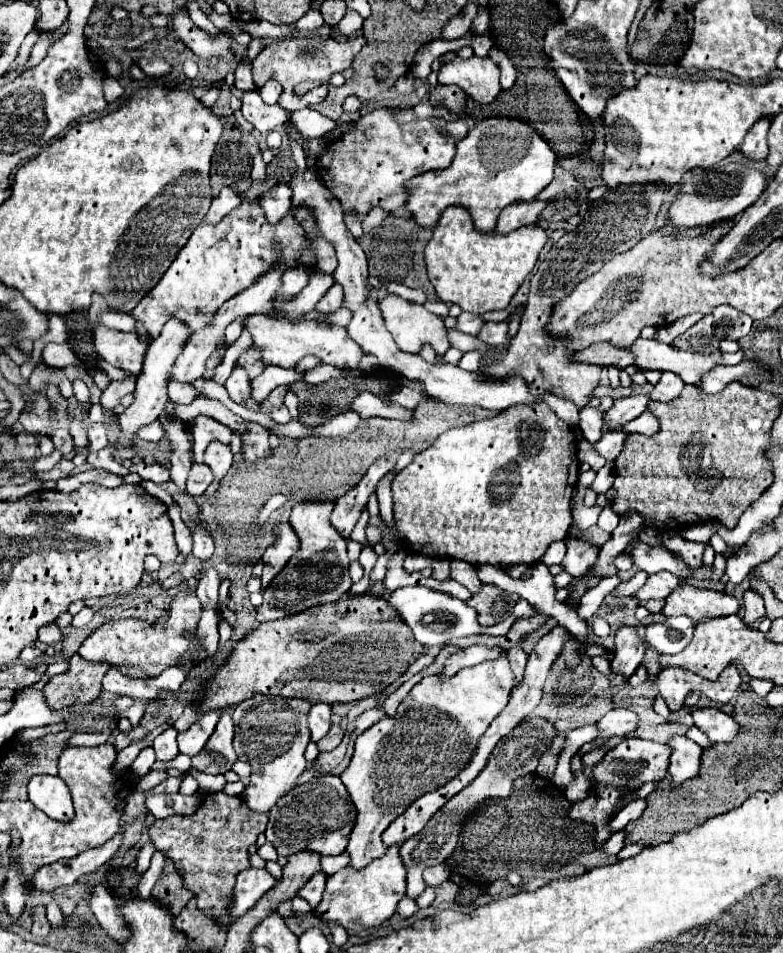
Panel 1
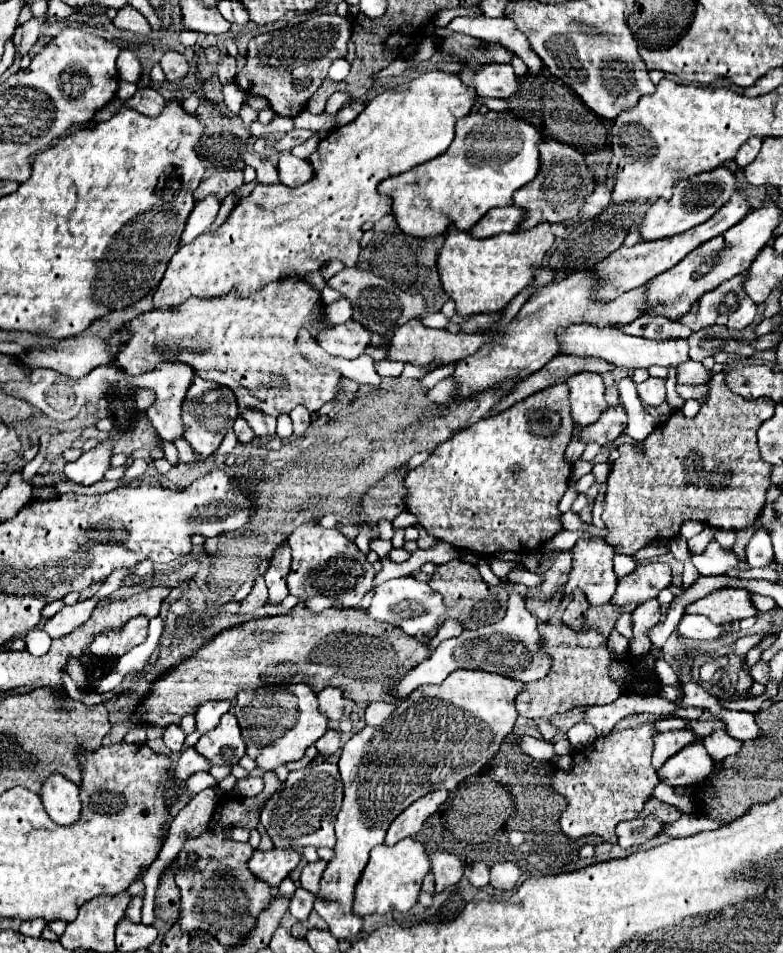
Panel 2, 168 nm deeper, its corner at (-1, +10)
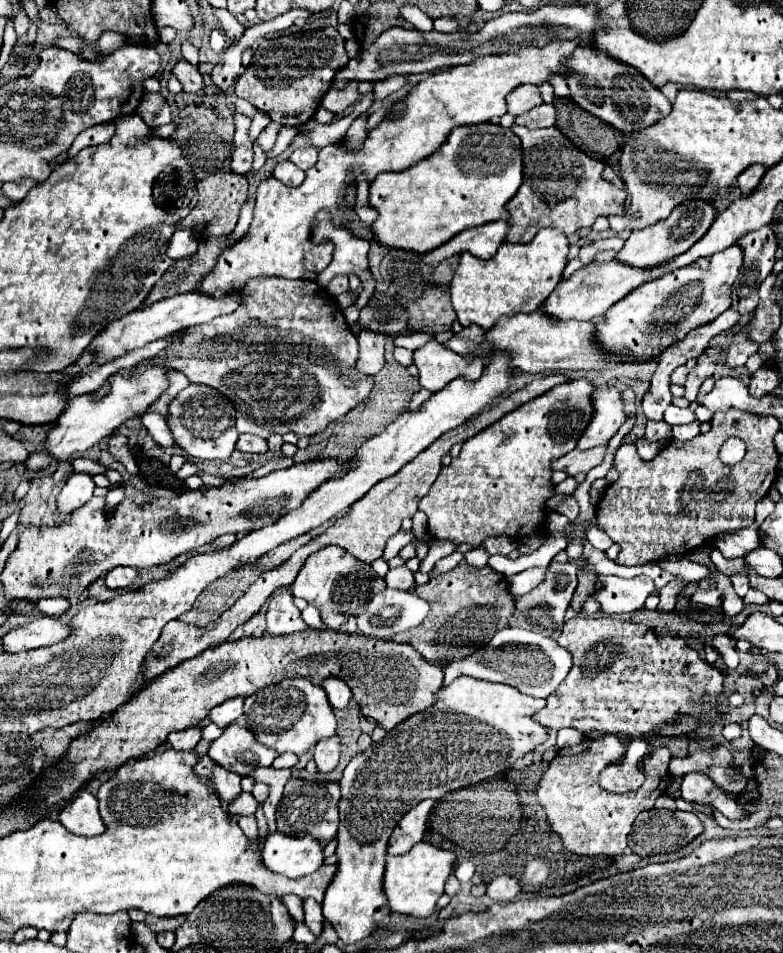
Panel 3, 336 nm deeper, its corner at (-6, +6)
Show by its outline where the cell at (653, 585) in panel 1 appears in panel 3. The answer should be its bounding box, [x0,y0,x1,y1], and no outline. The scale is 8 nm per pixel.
[597,575,655,615]

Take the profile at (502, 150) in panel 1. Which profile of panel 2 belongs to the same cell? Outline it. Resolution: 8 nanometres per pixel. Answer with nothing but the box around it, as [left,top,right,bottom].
[378,113,542,239]

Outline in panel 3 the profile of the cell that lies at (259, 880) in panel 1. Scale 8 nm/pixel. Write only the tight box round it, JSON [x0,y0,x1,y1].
[263,833,323,879]

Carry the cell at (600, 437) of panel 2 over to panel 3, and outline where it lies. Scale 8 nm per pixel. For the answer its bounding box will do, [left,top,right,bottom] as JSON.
[553,445,609,475]

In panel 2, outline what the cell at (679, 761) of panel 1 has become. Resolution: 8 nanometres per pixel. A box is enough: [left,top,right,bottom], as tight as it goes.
[658,741,714,787]

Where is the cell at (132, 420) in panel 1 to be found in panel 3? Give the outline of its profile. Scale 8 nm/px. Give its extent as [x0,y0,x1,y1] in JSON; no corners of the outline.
[57,473,95,515]

